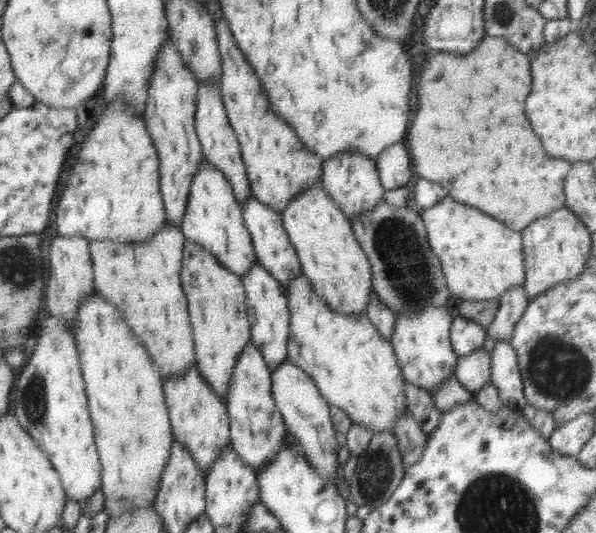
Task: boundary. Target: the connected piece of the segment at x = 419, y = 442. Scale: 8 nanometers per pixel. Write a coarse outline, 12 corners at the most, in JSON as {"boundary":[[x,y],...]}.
{"boundary":[[408,410],[395,421],[402,465],[423,455],[428,435]]}

